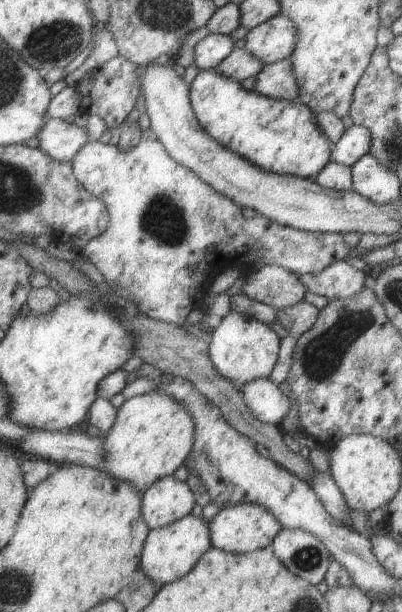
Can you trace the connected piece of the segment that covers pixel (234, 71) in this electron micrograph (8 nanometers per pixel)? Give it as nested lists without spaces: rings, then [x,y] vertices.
[[[234,48],[225,60],[221,60],[215,66],[215,70],[219,74],[223,74],[225,78],[232,78],[241,82],[245,78],[257,76],[263,70],[263,66],[263,62],[257,60],[253,54],[249,54],[245,48]]]

